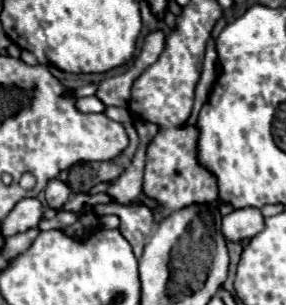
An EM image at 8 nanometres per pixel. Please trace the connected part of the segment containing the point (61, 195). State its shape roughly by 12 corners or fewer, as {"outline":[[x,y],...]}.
{"outline":[[51,179],[45,197],[49,207],[61,209],[71,189],[61,179]]}

